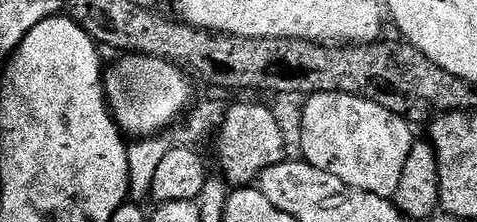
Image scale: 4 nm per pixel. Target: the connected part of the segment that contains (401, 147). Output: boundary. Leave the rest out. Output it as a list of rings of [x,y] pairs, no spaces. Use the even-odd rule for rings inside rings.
[[[326,92],[307,97],[301,126],[303,160],[357,191],[394,197],[413,143],[412,125],[377,102]]]

